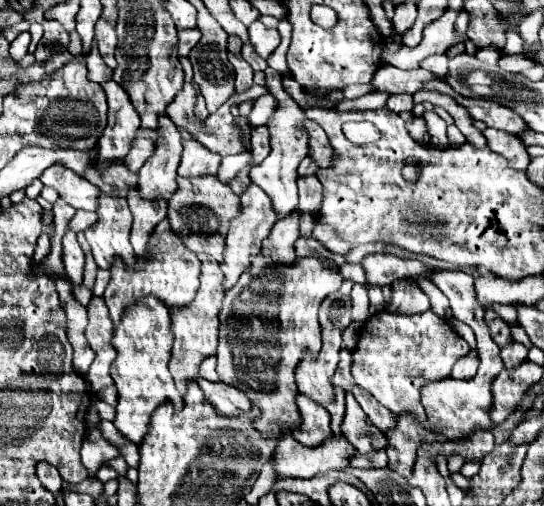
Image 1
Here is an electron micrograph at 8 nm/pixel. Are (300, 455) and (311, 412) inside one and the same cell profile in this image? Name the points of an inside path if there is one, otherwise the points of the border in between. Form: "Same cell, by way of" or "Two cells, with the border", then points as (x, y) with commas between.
Two cells, with the border (292, 433), (292, 436), (302, 446), (310, 448), (321, 446), (333, 435)

